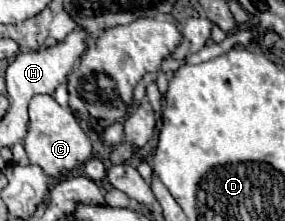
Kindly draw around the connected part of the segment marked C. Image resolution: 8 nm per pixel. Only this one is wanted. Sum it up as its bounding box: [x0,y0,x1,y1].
[23,94,91,178]

